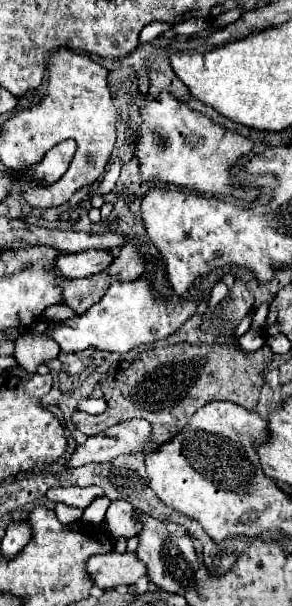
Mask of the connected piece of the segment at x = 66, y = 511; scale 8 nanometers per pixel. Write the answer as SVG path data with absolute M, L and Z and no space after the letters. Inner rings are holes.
M57 504L57 506L55 506L55 514L59 516L59 522L69 524L69 522L79 520L79 518L81 518L81 514L83 514L83 510L73 508L73 506L67 506L67 504Z

